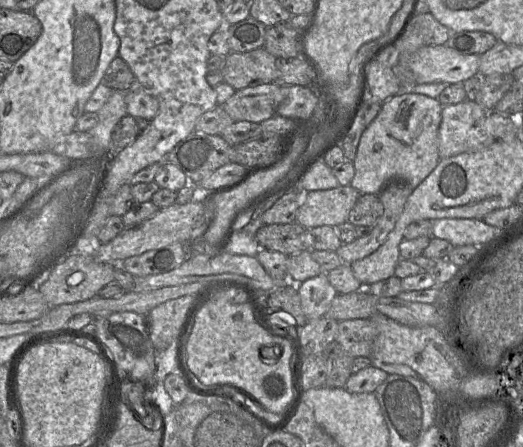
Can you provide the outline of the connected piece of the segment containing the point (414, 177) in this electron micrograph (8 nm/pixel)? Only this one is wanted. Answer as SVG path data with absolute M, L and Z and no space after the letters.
M408 91L382 103L379 114L360 138L350 186L360 194L377 195L391 181L403 181L416 188L440 161L438 130L442 107L437 98Z

